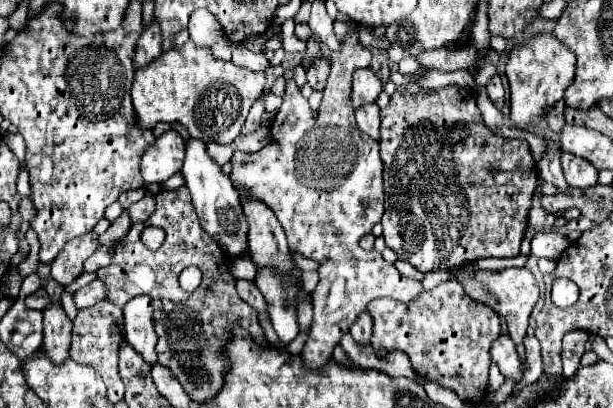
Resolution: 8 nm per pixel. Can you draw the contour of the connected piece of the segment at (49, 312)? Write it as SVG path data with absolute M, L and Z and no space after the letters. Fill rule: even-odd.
M49 304L43 308L43 346L51 354L53 362L61 362L69 356L71 344L71 320L61 304Z

